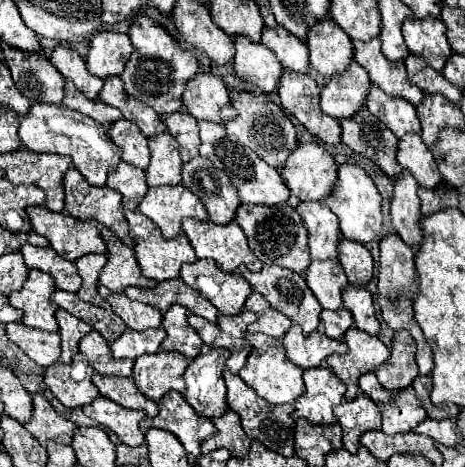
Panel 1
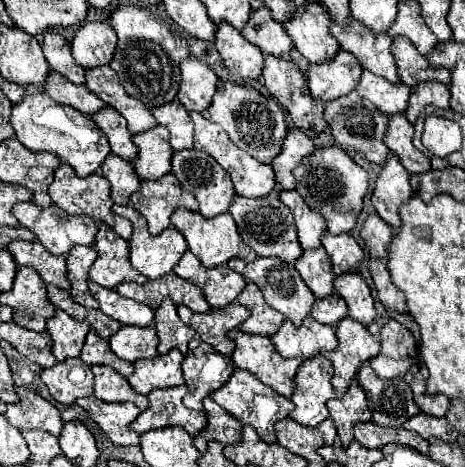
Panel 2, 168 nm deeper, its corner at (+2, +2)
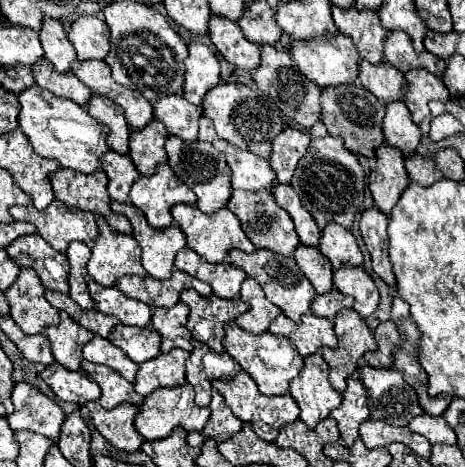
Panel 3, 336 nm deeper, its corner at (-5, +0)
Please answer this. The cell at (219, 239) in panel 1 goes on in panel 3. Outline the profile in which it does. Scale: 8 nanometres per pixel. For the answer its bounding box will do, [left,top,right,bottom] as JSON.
[172,205,256,263]

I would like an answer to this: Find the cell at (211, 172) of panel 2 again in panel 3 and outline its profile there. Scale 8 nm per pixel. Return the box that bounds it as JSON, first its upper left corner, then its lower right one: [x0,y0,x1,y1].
[166,135,232,213]

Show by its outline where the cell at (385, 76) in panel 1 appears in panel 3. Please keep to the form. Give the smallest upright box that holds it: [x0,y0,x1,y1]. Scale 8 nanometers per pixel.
[332,7,388,65]

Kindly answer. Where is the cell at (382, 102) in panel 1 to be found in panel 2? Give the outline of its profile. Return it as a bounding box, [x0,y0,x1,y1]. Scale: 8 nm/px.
[357,71,411,115]

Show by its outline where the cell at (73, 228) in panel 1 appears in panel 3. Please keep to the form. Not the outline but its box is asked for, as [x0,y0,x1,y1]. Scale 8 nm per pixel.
[10,201,98,253]

